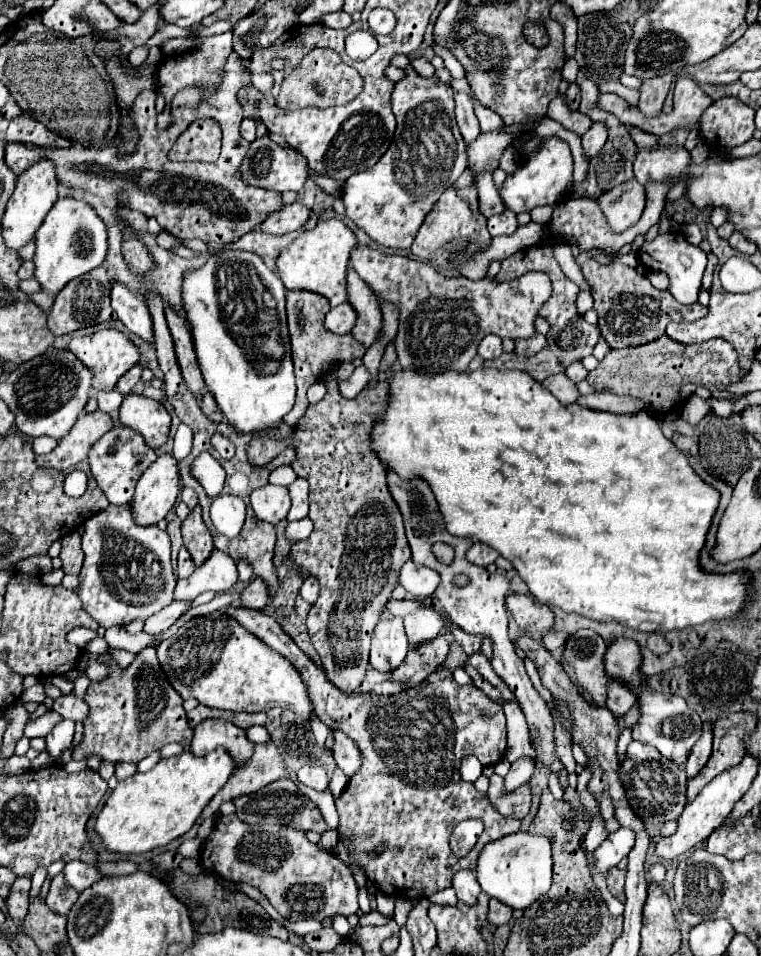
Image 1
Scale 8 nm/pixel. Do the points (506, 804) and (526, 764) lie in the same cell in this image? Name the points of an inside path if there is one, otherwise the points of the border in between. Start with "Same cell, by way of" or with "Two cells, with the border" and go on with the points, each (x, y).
Two cells, with the border (504, 778), (505, 785), (503, 786), (503, 792), (505, 794), (513, 793), (514, 791), (517, 791), (522, 785), (528, 783)

